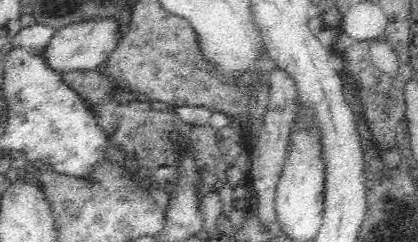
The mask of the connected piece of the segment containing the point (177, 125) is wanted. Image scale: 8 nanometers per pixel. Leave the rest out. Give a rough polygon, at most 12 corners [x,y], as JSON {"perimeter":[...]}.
{"perimeter":[[102,70],[61,78],[95,111],[107,144],[168,197],[183,149],[200,199],[226,184],[221,137],[144,98],[124,104]]}

